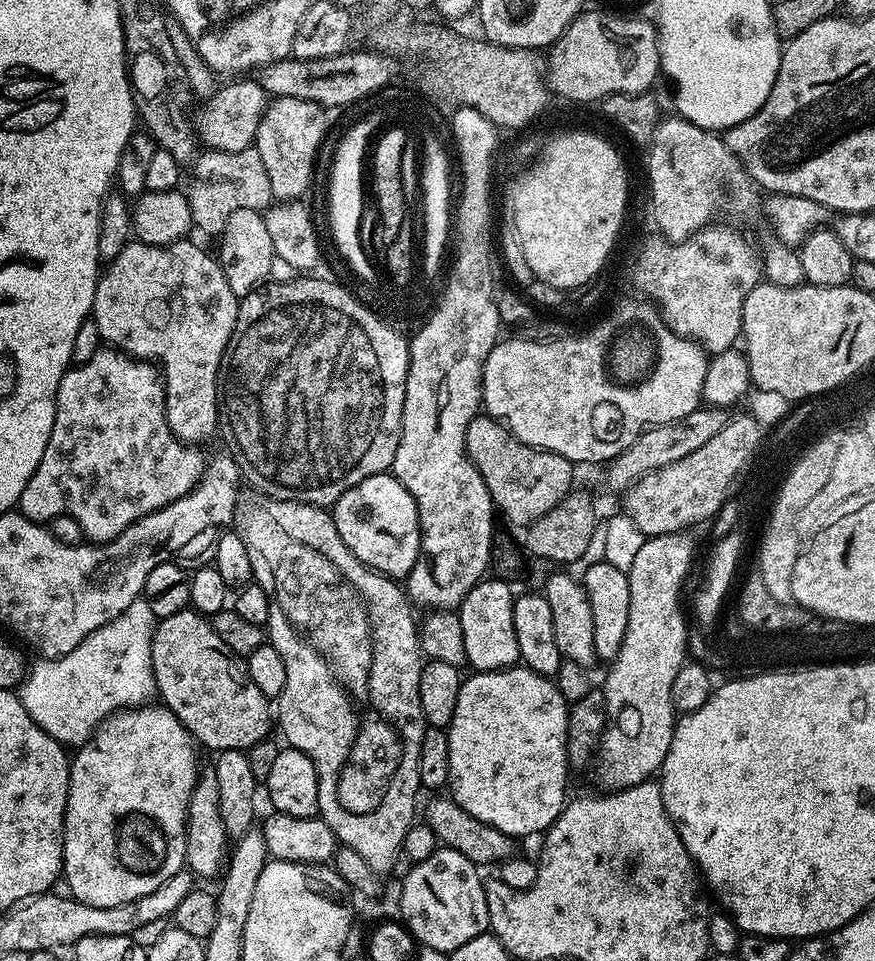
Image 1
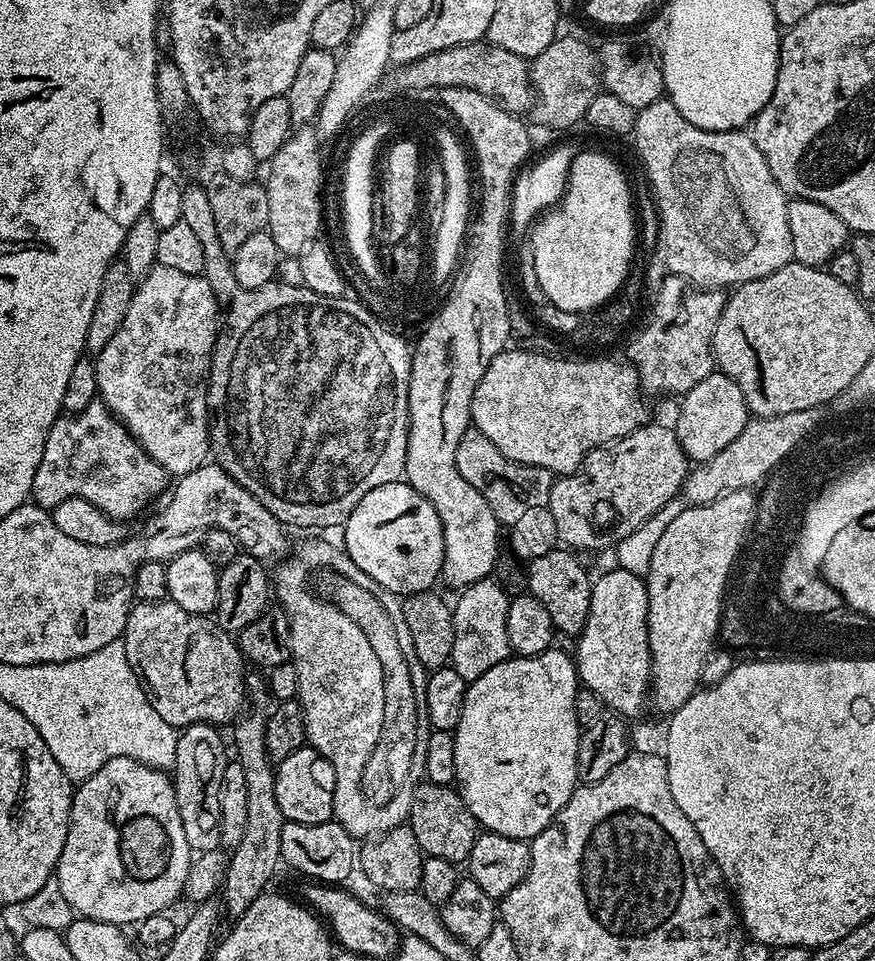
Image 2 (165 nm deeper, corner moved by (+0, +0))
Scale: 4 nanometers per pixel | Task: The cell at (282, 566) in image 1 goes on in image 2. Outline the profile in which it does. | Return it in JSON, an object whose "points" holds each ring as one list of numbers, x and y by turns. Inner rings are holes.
{"points":[[310,538,290,554,282,560,285,561,280,566,280,581,274,584,274,596,280,599,277,600,279,607,288,616,291,662,295,664,298,676,296,695,300,709,304,711,304,734,317,757,323,758,332,768,332,792,356,792,356,800,360,800,357,781,370,762,370,754,374,754,378,734,382,734,386,690,382,662,378,662,378,654,374,654,374,646,370,646,366,634,351,622,351,616,358,616,358,610,381,610,389,615,394,625,402,658,406,658,406,666,410,666,410,686,414,686,414,706,418,714,414,762,398,794,390,798,392,808,386,806,388,812,403,824,408,818,414,790,426,780,426,742,430,742,434,729,426,714,428,672,422,662,418,662,418,654,414,654,414,638,410,638,410,626,406,626,401,599,358,569,339,545]]}

